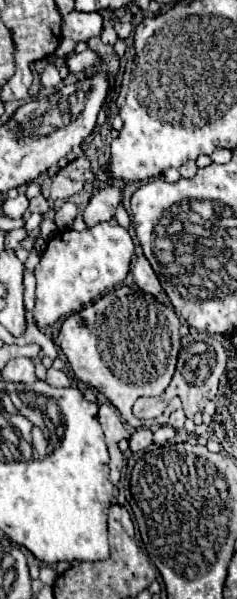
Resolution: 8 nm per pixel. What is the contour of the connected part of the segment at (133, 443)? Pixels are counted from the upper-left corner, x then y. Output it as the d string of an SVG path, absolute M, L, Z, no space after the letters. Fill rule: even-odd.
M147 428L141 430L133 430L129 436L129 450L131 452L141 452L145 448L149 448L153 444L153 434Z

